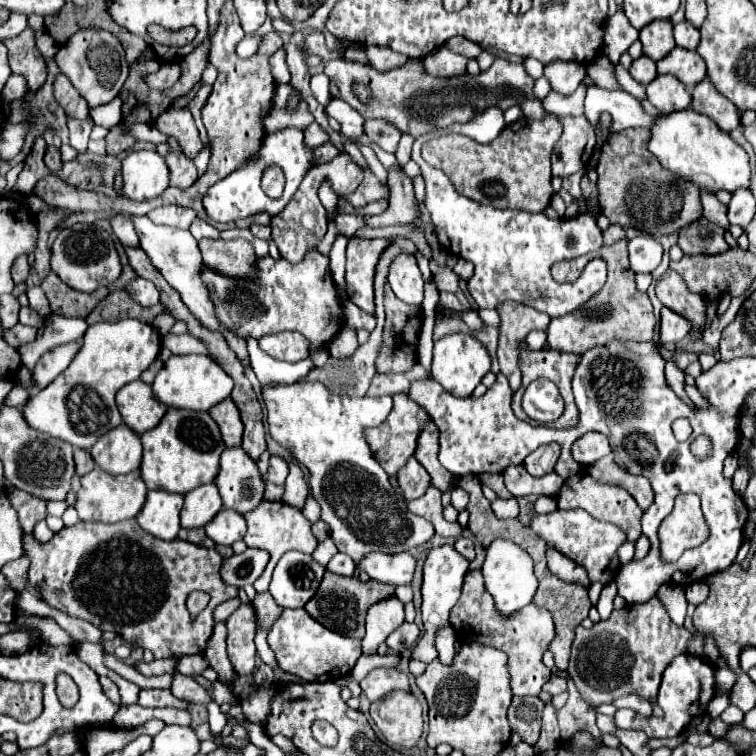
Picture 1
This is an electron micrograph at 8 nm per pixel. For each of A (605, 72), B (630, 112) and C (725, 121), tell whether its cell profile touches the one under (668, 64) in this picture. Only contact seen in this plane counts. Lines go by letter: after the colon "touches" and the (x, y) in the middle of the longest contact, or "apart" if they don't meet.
A: apart
B: apart
C: touches (699, 81)

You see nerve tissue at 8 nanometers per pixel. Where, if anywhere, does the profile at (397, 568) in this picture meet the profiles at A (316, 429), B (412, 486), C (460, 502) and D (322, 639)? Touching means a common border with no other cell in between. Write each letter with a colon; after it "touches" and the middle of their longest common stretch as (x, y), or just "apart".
A: touches (383, 552)
B: apart
C: apart
D: apart

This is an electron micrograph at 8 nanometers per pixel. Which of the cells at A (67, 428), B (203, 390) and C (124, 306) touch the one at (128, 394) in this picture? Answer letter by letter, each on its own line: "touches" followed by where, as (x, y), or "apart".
A: touches (115, 398)
B: touches (158, 398)
C: apart

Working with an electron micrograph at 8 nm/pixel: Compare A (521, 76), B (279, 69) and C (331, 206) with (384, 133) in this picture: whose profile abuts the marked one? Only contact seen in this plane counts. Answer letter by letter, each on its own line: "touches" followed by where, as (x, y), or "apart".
A: touches (392, 126)
B: apart
C: apart

